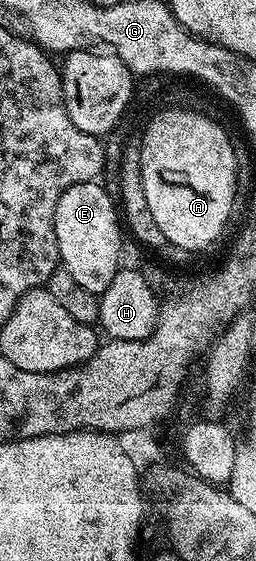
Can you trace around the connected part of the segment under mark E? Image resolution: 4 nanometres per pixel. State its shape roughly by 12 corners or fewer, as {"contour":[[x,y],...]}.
{"contour":[[97,181],[55,203],[60,264],[100,295],[123,268],[119,205]]}

